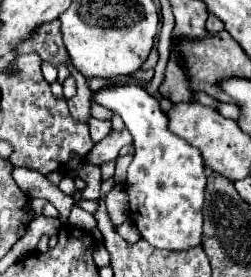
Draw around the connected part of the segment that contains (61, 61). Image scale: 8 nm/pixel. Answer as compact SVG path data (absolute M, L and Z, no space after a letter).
M54 19L50 23L42 23L36 27L26 41L18 43L18 55L26 53L36 53L42 61L54 65L54 67L70 67L70 55L62 43L62 33L60 33L60 21Z

